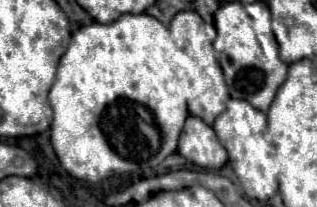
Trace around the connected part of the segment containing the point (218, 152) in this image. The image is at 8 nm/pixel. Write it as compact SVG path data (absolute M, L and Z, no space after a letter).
M188 117L178 141L178 153L204 169L220 169L228 155L226 149L218 143L214 129L198 117Z

